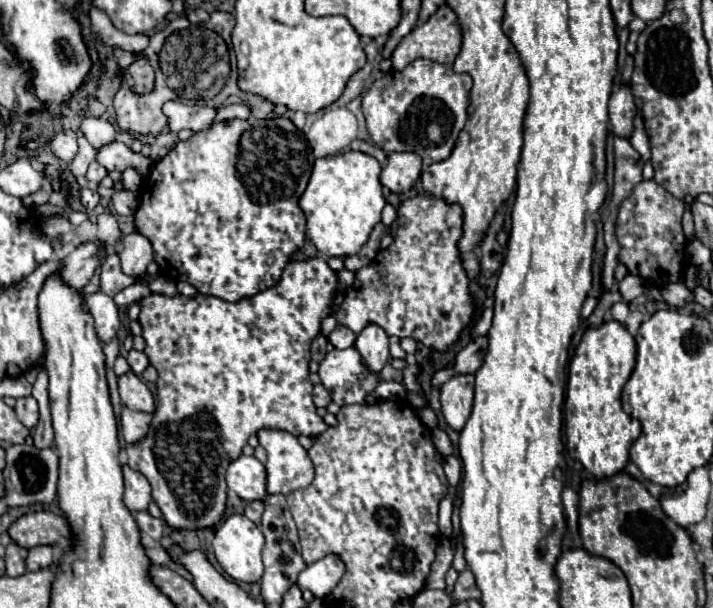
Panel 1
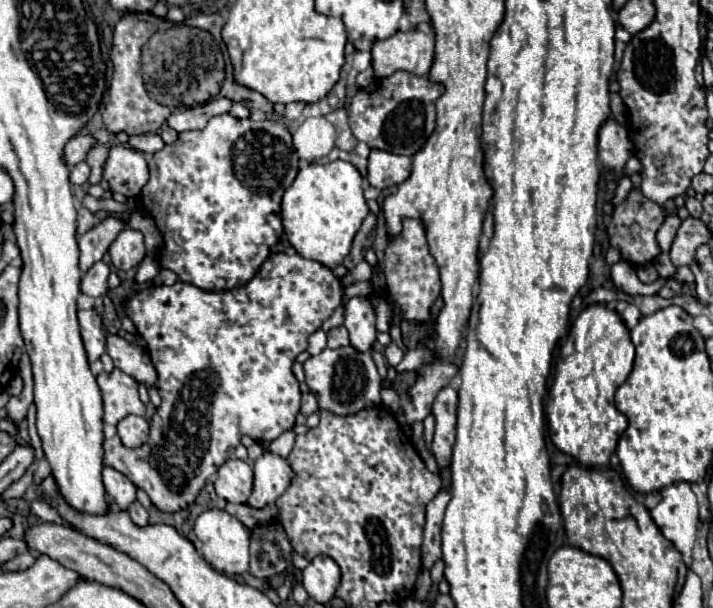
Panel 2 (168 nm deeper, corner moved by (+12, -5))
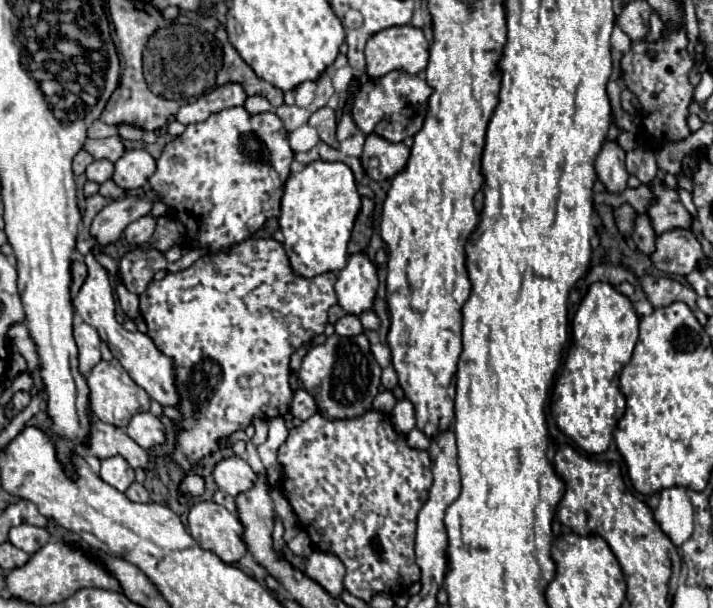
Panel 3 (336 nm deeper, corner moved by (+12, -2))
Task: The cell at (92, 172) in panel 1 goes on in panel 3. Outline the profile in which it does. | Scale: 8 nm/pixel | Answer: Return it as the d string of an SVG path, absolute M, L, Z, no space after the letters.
M80 149L80 151L76 153L76 157L74 157L74 175L84 173L84 169L86 169L92 161L94 161L94 157L92 157L92 155L88 155L88 151Z

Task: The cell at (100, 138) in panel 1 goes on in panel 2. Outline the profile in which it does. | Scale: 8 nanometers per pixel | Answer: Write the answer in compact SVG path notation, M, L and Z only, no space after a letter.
M94 144L86 156L88 166L92 168L92 176L90 176L90 184L98 184L102 178L102 164L106 162L108 156L108 148L104 144Z

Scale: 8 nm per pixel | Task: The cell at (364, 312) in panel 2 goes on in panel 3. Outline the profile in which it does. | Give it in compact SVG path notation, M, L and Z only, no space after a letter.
M364 251L350 255L348 265L338 271L336 279L336 295L340 307L346 313L360 315L362 311L372 309L376 289L378 275L370 257Z

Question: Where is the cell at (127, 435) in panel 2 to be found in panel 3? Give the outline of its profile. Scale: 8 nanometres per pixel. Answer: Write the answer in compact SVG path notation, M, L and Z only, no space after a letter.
M138 413L132 417L126 433L144 449L166 443L166 429L158 417L152 413Z

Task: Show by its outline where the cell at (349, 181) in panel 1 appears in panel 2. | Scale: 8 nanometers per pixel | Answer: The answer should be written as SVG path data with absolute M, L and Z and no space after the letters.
M344 160L302 168L282 198L286 238L302 258L316 260L328 268L342 264L348 256L352 238L368 214L370 208L364 198L362 176L350 162Z

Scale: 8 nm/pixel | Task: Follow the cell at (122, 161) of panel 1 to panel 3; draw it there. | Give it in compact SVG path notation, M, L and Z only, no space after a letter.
M132 149L126 151L116 163L116 173L114 173L114 183L126 191L130 189L142 189L152 173L156 171L156 161L150 153L144 149Z

